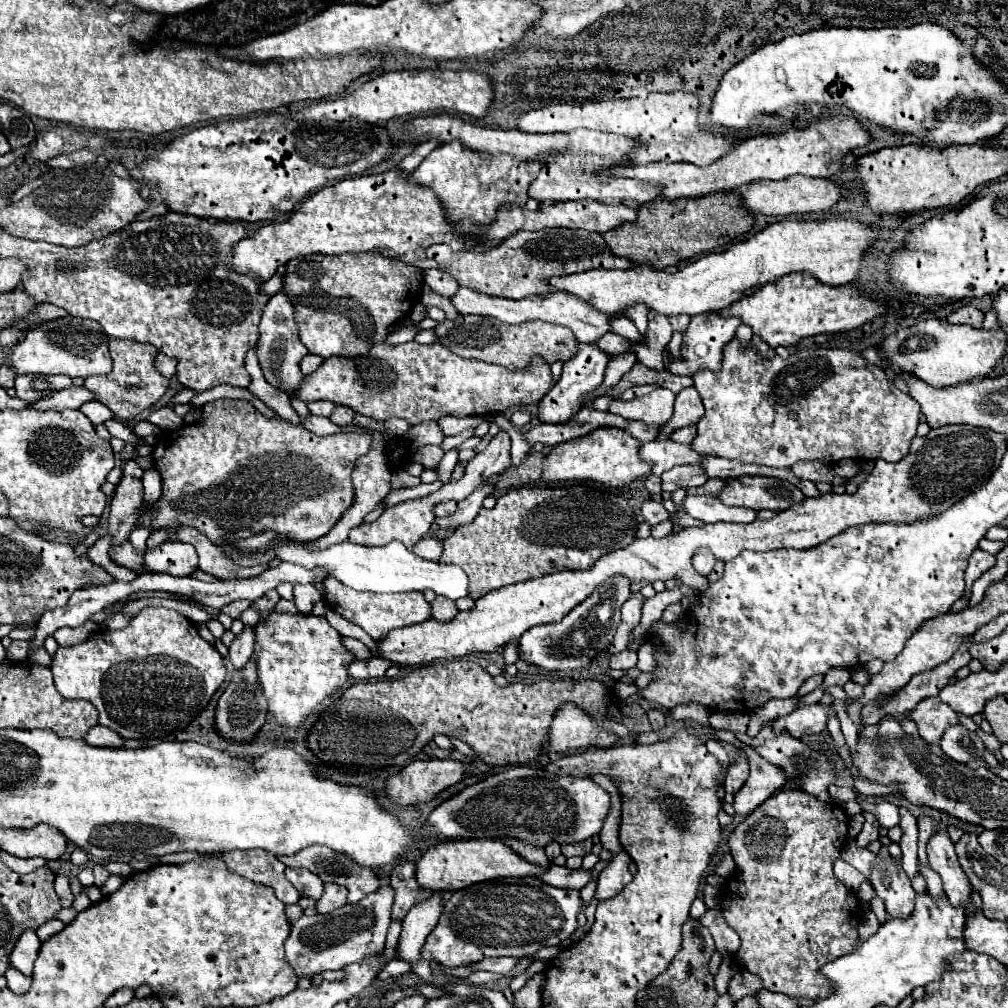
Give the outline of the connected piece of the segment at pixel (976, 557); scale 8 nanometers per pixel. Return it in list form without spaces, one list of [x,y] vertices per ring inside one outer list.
[[[976,549],[976,551],[970,555],[968,567],[966,567],[966,573],[964,573],[966,584],[965,593],[970,593],[972,583],[974,583],[986,569],[990,569],[994,563],[996,563],[996,559],[994,559],[990,553],[986,553],[986,551]]]

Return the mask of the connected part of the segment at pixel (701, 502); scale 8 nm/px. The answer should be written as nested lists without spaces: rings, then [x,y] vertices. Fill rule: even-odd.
[[[688,495],[682,501],[682,511],[692,515],[694,519],[700,519],[704,523],[716,523],[716,521],[730,521],[730,523],[750,523],[756,519],[756,511],[746,507],[728,507],[720,503],[716,497],[698,497]]]

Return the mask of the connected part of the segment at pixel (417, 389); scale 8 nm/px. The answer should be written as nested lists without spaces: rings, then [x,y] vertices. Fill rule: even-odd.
[[[410,341],[396,347],[380,343],[372,347],[368,357],[358,357],[358,361],[330,357],[308,375],[292,395],[304,403],[332,401],[336,405],[346,405],[352,411],[378,421],[398,417],[410,425],[420,425],[438,421],[444,415],[486,417],[516,405],[534,405],[552,389],[552,385],[550,363],[544,363],[540,355],[534,355],[528,367],[512,371],[484,361],[462,359],[440,343],[420,345]]]

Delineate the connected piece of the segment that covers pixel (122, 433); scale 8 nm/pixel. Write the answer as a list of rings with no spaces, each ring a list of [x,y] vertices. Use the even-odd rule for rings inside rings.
[[[108,419],[108,421],[104,423],[104,427],[110,431],[112,437],[118,437],[118,439],[128,441],[128,443],[132,443],[132,445],[138,441],[138,435],[134,435],[134,431],[130,431],[124,423],[120,423],[120,421],[116,421],[116,419]]]

